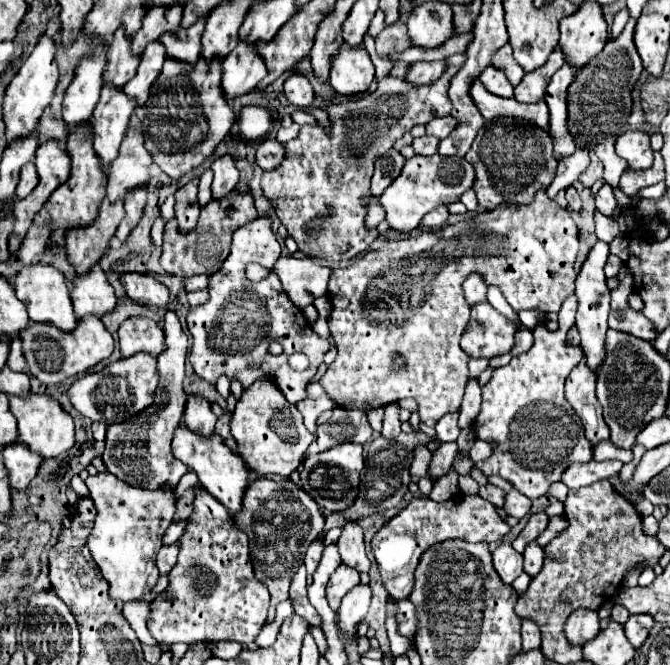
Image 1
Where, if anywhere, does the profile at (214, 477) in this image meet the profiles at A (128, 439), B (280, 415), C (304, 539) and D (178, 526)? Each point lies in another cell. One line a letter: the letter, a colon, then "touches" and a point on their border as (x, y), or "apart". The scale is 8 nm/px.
A: touches (171, 448)
B: touches (243, 460)
C: touches (242, 499)
D: apart

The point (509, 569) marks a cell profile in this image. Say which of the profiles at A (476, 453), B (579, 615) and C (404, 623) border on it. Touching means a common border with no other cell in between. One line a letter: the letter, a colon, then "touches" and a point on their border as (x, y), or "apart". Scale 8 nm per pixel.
A: apart
B: apart
C: apart

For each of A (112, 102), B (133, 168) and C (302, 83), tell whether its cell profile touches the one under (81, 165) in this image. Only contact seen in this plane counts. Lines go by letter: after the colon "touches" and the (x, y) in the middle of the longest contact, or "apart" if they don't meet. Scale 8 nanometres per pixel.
A: touches (95, 149)
B: touches (105, 184)
C: apart

